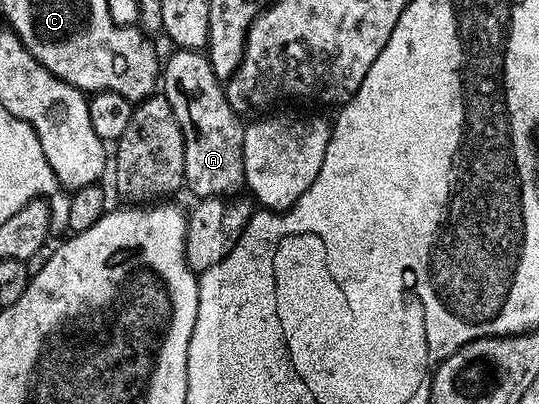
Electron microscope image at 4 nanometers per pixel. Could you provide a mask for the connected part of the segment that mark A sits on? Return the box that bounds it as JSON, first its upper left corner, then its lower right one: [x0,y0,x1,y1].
[162,48,245,198]

